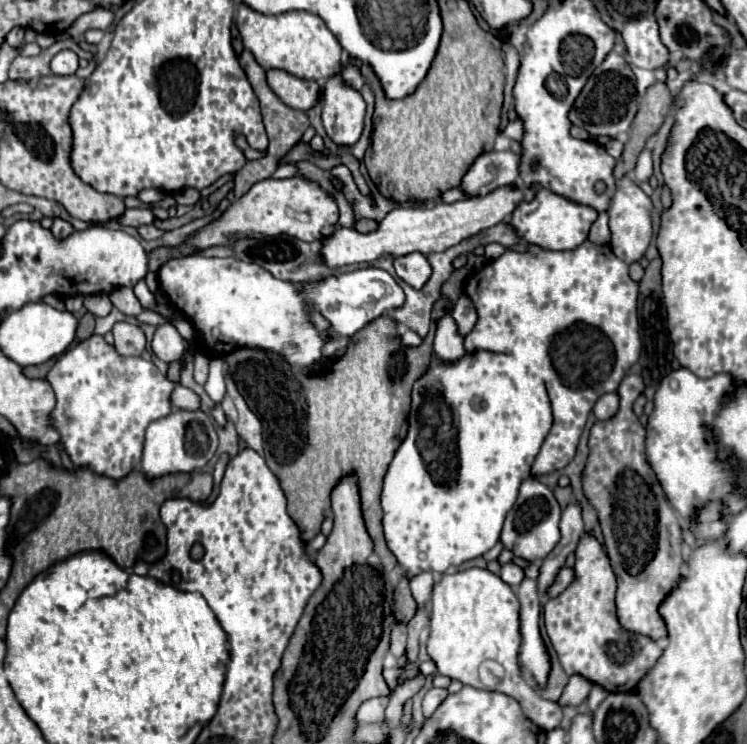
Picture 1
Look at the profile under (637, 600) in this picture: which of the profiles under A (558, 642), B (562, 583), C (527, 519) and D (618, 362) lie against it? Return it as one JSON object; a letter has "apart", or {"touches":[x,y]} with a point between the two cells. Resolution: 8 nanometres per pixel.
{"A":{"touches":[616,605]},"B":"apart","C":"apart","D":{"touches":[621,381]}}

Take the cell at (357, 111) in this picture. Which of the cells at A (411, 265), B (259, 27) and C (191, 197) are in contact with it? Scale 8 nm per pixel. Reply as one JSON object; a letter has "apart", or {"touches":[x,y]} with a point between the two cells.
{"A":"apart","B":{"touches":[330,75]},"C":"apart"}

